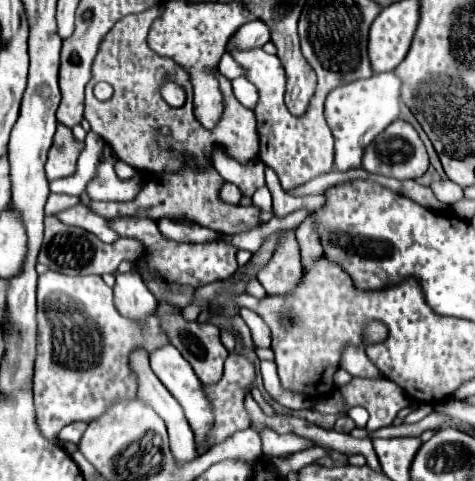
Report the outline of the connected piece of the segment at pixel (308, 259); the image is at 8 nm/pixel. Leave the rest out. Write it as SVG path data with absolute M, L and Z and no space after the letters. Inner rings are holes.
M306 218L298 230L296 230L296 240L298 240L298 246L300 246L300 256L302 256L302 270L308 272L314 262L318 260L318 256L322 256L322 246L320 246L320 238L314 230L314 218Z

